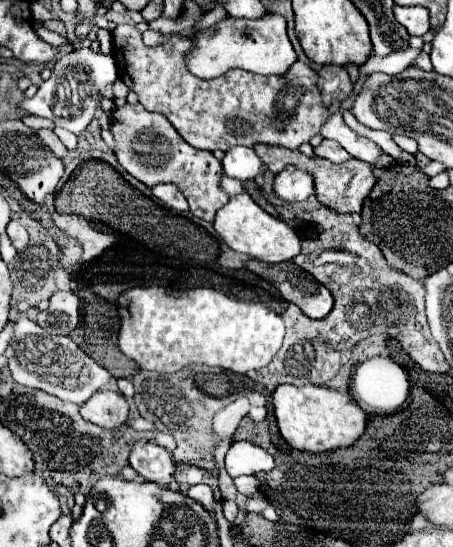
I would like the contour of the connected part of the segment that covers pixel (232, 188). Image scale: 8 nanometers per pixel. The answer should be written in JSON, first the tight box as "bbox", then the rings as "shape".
{"bbox":[221,174,243,196],"shape":[[[223,174],[221,176],[221,188],[229,194],[229,196],[233,196],[233,194],[239,194],[241,190],[243,190],[243,186],[241,186],[241,182],[237,182],[237,180],[231,180],[227,174]]]}

